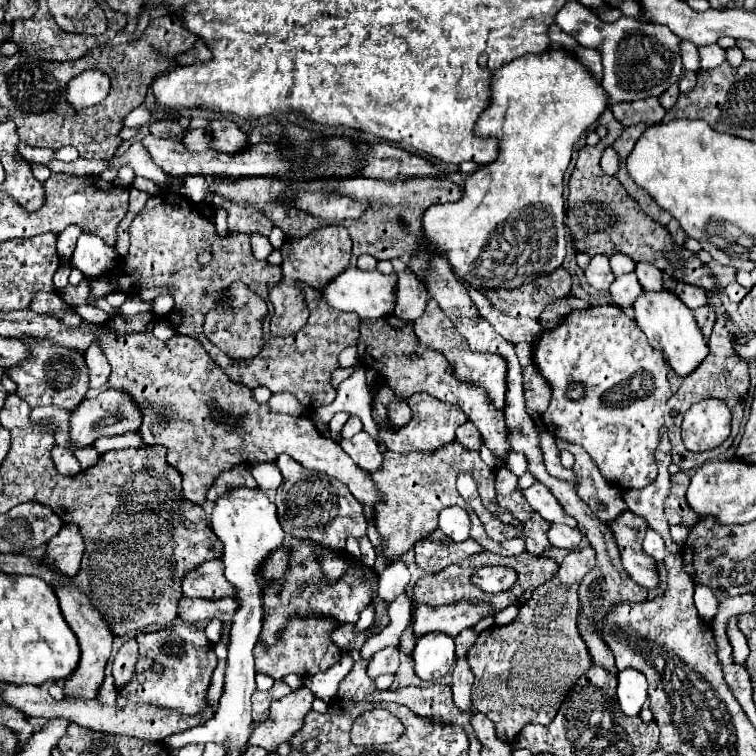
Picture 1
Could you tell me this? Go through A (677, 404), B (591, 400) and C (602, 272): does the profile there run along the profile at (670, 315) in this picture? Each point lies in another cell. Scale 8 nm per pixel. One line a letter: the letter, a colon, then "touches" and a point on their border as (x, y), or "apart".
A: touches (702, 361)
B: touches (650, 343)
C: apart

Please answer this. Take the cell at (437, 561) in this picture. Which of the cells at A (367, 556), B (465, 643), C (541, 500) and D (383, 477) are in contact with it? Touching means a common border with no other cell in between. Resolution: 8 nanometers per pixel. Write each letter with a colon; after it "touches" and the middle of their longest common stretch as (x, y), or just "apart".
A: apart
B: apart
C: apart
D: touches (425, 538)

